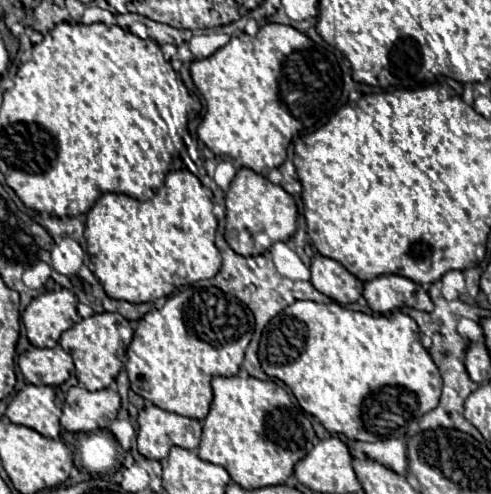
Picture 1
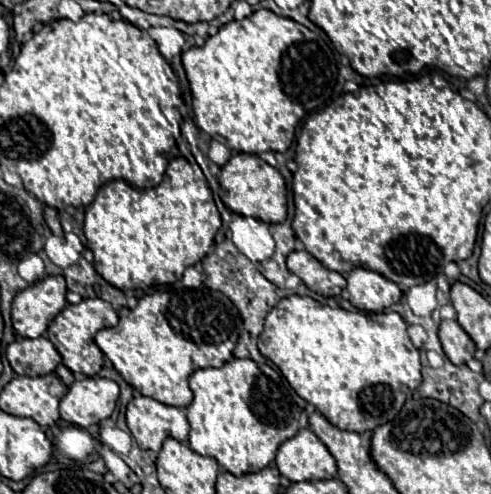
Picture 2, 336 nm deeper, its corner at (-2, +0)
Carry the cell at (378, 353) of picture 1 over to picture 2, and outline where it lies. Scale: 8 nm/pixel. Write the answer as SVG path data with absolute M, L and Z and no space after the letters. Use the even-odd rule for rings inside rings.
M309 296L283 298L267 316L259 336L259 352L269 358L291 388L313 404L331 424L351 432L371 432L391 422L405 404L407 390L415 392L423 382L419 350L407 334L407 322L393 310L389 312L347 312L337 306L325 306Z

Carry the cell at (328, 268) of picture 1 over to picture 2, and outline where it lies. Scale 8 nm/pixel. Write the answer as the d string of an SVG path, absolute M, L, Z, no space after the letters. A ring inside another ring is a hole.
M305 250L291 252L287 258L287 268L293 274L297 274L309 290L321 296L339 296L347 286L347 280L341 274L327 270L319 260L315 260Z

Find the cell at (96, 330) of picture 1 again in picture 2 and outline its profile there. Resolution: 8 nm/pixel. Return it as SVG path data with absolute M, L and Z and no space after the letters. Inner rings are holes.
M87 298L81 304L69 304L47 328L47 338L53 342L57 352L63 358L63 364L75 374L75 376L95 376L103 368L103 352L95 344L95 334L103 328L115 326L119 322L117 312L113 306L101 298Z

